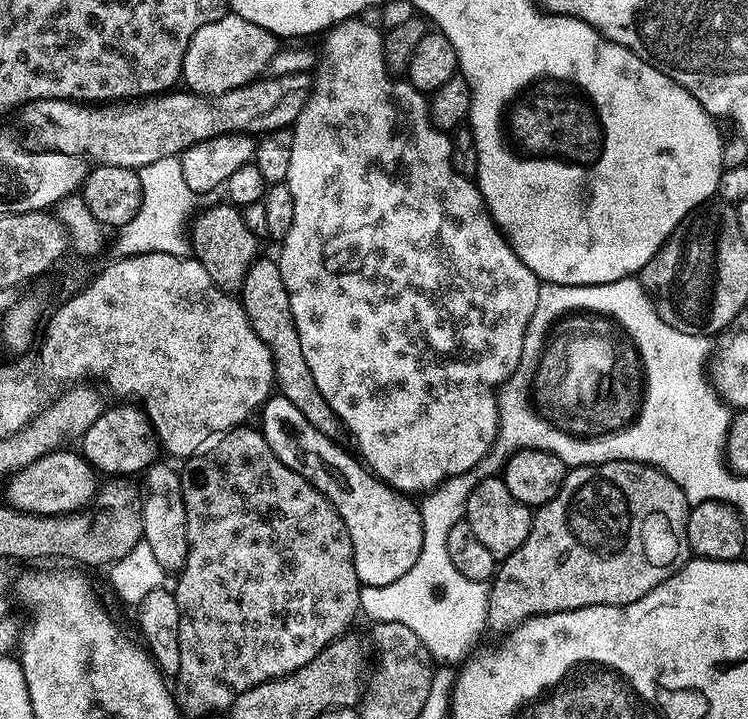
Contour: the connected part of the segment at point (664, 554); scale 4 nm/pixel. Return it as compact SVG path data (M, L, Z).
M615 460L571 469L562 482L562 490L558 490L558 494L554 494L550 502L535 509L532 529L524 545L514 550L514 554L510 554L505 560L499 561L496 574L490 581L487 627L503 633L528 619L529 616L541 616L547 612L565 612L586 606L626 606L630 602L638 602L638 598L650 594L654 586L669 580L690 559L688 535L686 534L689 511L690 505L686 494L682 494L682 490L665 472L659 472L658 469L651 468L649 464L643 464L637 460Z

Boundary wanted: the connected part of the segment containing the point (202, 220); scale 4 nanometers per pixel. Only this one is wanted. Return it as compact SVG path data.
M223 203L206 209L200 217L197 215L191 221L191 255L202 266L206 266L206 274L210 274L210 278L220 289L236 294L246 278L246 272L258 258L258 238L250 234L250 226L246 226L243 211L231 203Z

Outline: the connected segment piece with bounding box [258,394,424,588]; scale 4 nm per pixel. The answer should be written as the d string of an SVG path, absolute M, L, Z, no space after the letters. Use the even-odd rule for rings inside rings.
M279 394L269 396L259 416L258 427L266 442L270 442L270 450L274 450L290 470L302 474L306 482L313 484L336 507L342 522L346 522L354 550L354 570L361 585L381 588L398 582L398 578L418 562L422 550L424 527L419 503L372 475L355 455L352 457L346 449L339 448L337 441L314 430L290 398Z

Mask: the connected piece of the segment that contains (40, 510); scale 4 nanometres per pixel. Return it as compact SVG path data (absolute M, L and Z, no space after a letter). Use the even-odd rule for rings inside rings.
M68 451L49 452L7 477L7 503L30 516L62 516L85 509L98 491L98 473L79 451Z

